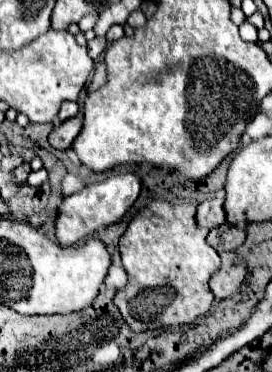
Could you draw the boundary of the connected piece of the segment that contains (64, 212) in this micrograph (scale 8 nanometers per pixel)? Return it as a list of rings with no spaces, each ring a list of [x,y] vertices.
[[[121,173],[121,175],[113,175],[105,181],[87,185],[83,191],[65,197],[59,207],[57,221],[55,221],[55,235],[57,235],[59,243],[73,245],[73,243],[89,237],[91,233],[95,233],[99,227],[117,223],[131,209],[131,205],[139,197],[139,193],[141,193],[141,177],[137,173]]]

